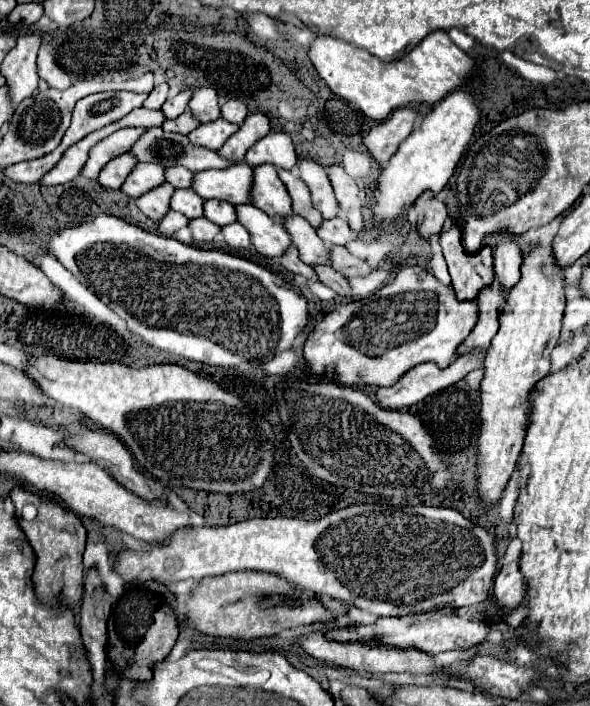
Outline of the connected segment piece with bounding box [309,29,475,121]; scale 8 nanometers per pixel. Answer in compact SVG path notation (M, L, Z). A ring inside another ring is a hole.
M431 31L419 45L415 45L399 61L385 63L357 45L343 43L331 35L317 35L309 45L309 59L319 77L341 99L357 105L367 117L375 121L387 119L395 109L409 103L435 103L451 93L473 73L473 59L459 49L445 31Z

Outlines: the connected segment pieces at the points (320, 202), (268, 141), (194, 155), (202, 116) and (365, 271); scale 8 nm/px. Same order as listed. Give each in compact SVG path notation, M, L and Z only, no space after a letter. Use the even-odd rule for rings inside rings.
M299 161L299 169L301 169L301 179L309 185L311 199L313 199L315 207L321 211L321 215L325 219L339 217L341 207L339 207L339 201L333 193L327 169L319 163L313 163L313 161Z
M269 133L267 137L259 139L245 155L245 161L251 167L271 163L279 169L293 169L297 165L297 153L293 141L287 133Z
M161 127L147 129L147 135L135 143L131 153L137 161L153 161L163 163L165 167L183 165L191 171L205 171L205 169L225 169L235 161L221 157L217 151L193 145L187 135L181 133L165 133Z
M201 87L195 91L193 99L189 101L191 111L197 115L201 123L209 123L221 117L221 107L219 107L219 95L211 87Z
M331 247L331 267L343 277L367 277L373 273L367 261L351 255L345 247Z

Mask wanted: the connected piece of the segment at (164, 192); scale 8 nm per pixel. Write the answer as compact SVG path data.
M163 183L163 187L155 187L155 191L145 193L143 197L137 199L137 207L153 221L161 221L167 211L171 209L171 197L175 193L175 187L171 187L169 183Z

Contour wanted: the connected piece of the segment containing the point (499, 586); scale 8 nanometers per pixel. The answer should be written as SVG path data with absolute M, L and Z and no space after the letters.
M519 559L505 565L495 579L495 599L501 607L515 609L527 593L527 581L519 569Z

